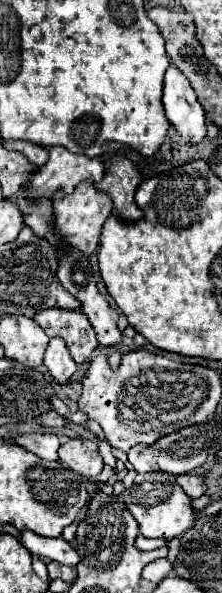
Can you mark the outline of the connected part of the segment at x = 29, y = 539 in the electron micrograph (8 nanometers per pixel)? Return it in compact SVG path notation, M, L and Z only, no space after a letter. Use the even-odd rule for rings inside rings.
M26 529L20 531L20 541L32 555L46 557L64 565L76 565L80 561L80 555L64 537L40 537Z

